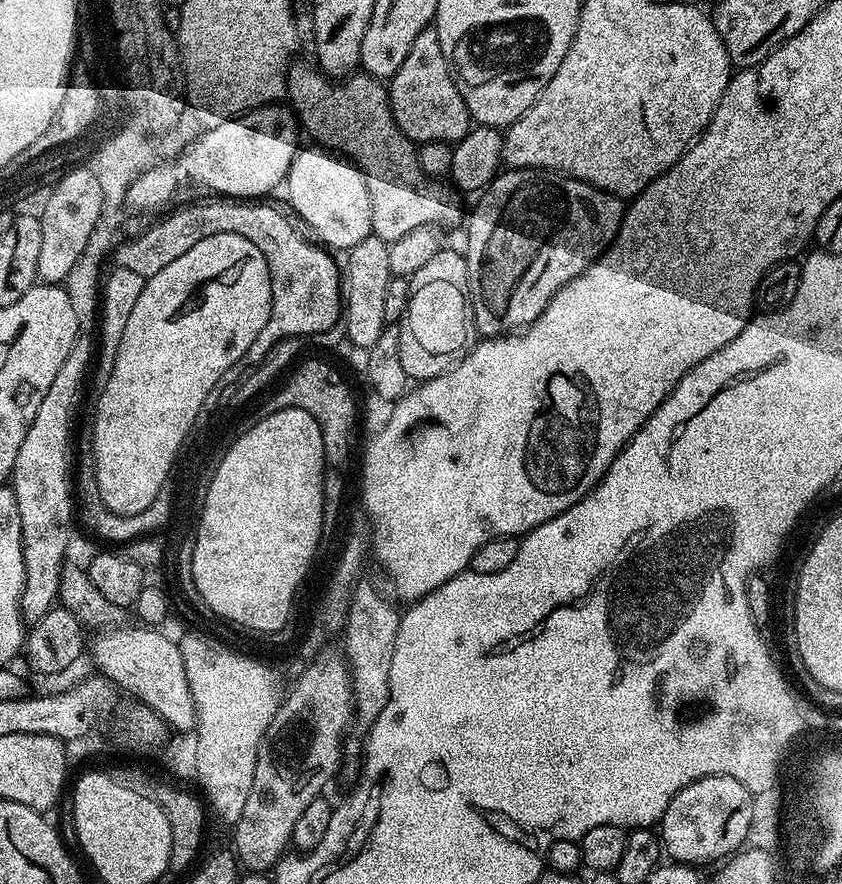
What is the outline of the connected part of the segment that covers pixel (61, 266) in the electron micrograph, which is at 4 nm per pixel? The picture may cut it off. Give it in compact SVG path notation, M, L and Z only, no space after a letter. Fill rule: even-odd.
M87 166L80 168L69 167L56 183L51 185L53 196L44 204L44 209L38 212L40 225L42 226L42 247L38 249L38 268L36 275L45 284L60 284L70 273L70 268L74 262L78 261L89 241L90 232L94 230L94 224L98 222L103 212L103 194L98 186L97 179L91 174Z

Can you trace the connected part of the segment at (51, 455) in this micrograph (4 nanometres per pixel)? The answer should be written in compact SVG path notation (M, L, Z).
M77 339L66 362L62 362L54 382L50 382L50 390L46 390L46 398L42 398L42 406L38 406L38 414L34 414L34 422L30 422L30 430L26 430L26 438L22 438L18 458L14 458L10 487L18 508L24 555L24 589L20 610L28 622L41 620L54 606L60 592L60 572L68 556L68 539L72 536L72 526L74 528L74 476L70 466L68 470L68 427L72 424L72 407L80 396L80 387L88 372L88 343L87 339Z

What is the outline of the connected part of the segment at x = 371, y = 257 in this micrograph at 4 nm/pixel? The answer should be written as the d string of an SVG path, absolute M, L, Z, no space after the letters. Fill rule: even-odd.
M370 235L362 238L353 248L347 249L348 256L342 260L340 274L340 299L342 301L342 317L346 322L348 338L356 346L369 350L380 340L380 335L386 331L384 323L384 305L386 299L386 282L393 278L390 270L389 241Z

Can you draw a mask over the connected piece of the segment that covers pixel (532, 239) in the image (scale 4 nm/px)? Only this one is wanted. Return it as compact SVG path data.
M513 168L504 170L497 175L496 179L483 189L480 201L476 204L476 209L472 212L472 217L468 220L468 248L466 247L466 259L468 261L468 298L472 302L472 317L476 319L476 330L481 337L491 338L493 336L506 336L515 333L517 330L527 329L528 325L534 323L546 310L550 298L566 286L578 274L582 274L592 263L602 255L604 249L612 243L612 239L618 234L620 223L624 217L626 207L625 201L619 196L611 196L609 192L603 192L600 188L595 188L592 184L584 184L572 176L566 176L558 172L547 170L537 170L535 168Z

